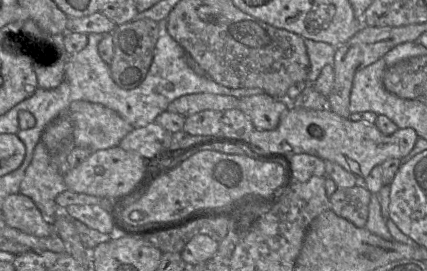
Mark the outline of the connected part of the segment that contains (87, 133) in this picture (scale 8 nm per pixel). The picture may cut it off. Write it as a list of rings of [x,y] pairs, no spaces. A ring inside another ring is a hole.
[[[74,101],[66,113],[73,124],[74,146],[91,151],[118,146],[133,129],[117,112],[98,103]]]

